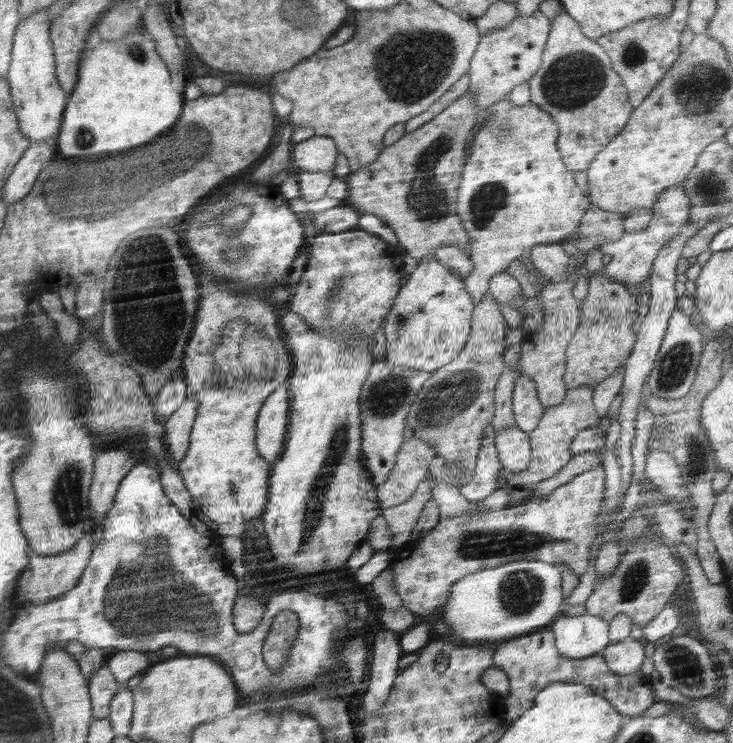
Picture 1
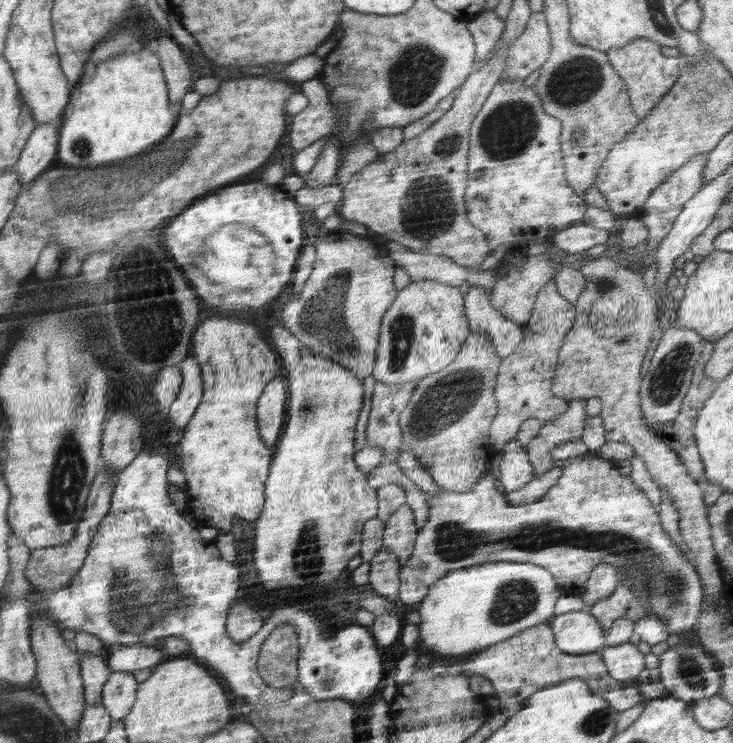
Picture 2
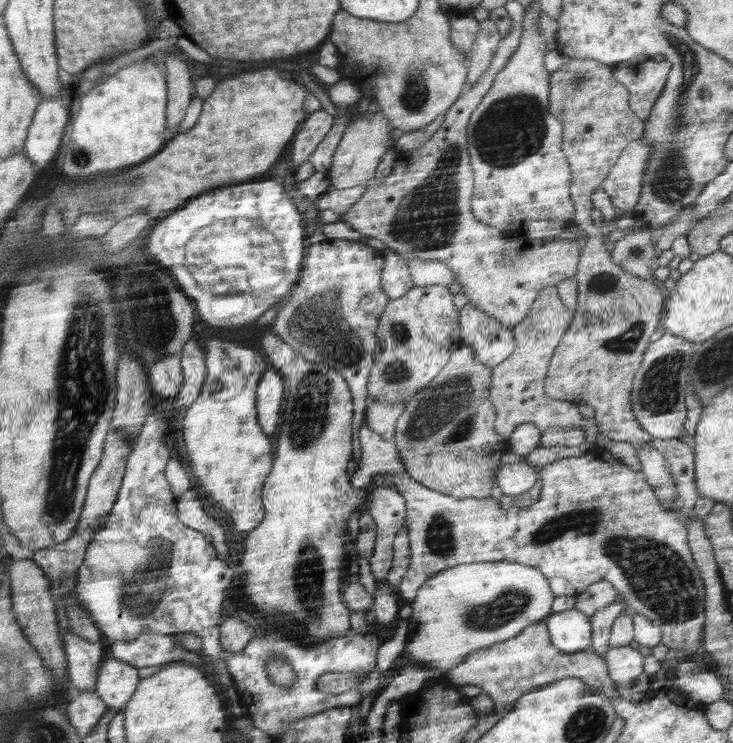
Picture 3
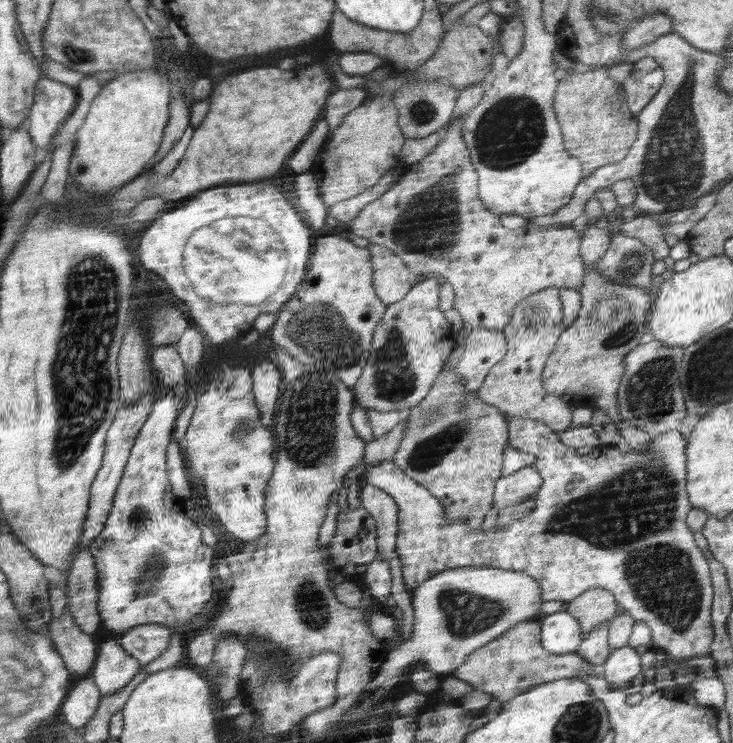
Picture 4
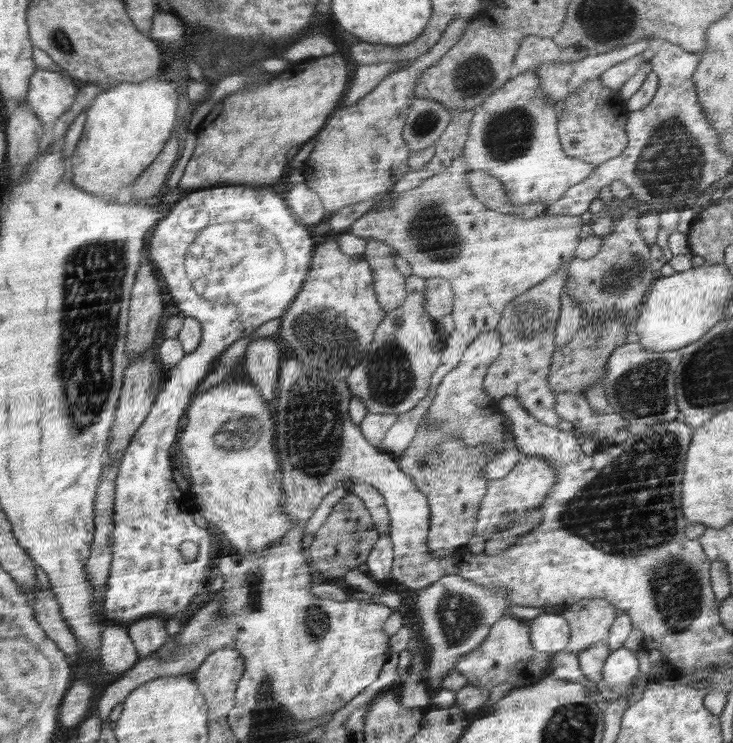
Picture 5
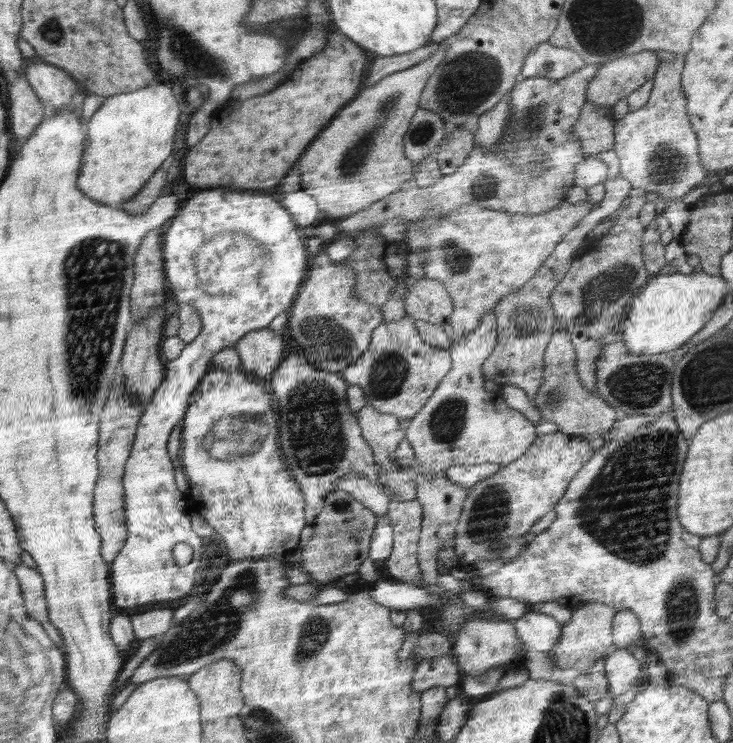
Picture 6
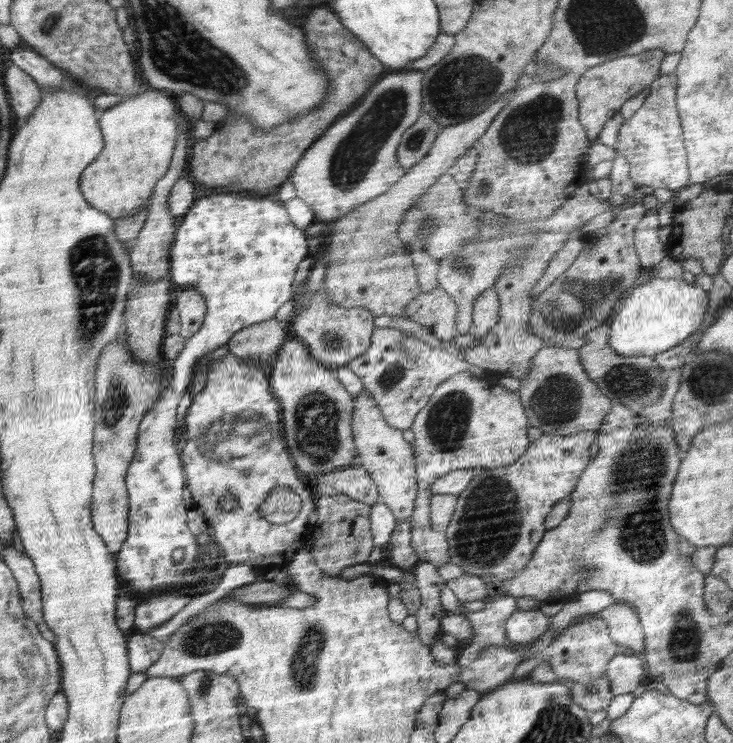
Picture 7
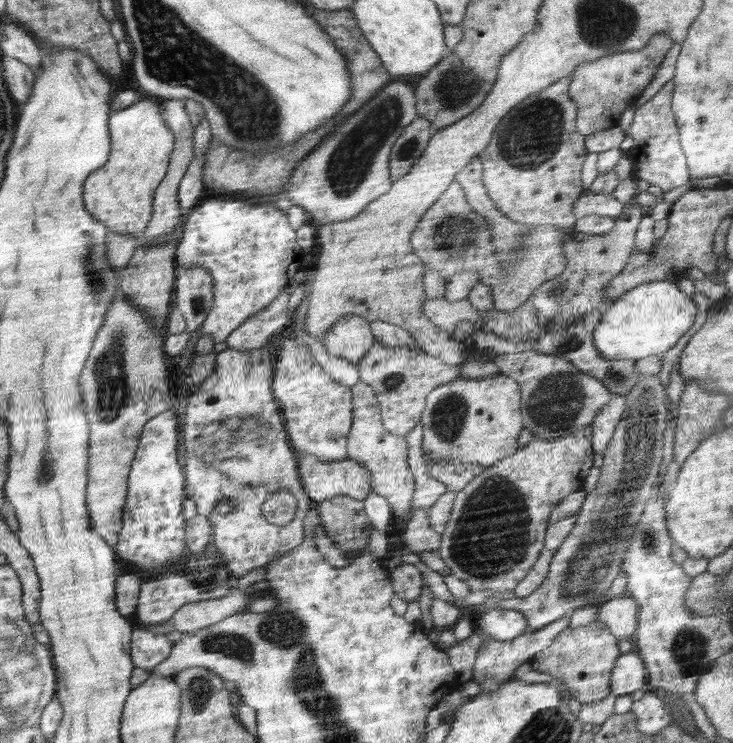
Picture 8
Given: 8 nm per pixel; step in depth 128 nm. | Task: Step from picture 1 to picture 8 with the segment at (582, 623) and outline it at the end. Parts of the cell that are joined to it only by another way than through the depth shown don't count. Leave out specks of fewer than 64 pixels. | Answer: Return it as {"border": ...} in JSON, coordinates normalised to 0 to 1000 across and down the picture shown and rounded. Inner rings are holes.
{"border":[[[677,817],[655,826],[647,841],[668,860],[694,863],[715,853],[719,830],[707,821]]]}

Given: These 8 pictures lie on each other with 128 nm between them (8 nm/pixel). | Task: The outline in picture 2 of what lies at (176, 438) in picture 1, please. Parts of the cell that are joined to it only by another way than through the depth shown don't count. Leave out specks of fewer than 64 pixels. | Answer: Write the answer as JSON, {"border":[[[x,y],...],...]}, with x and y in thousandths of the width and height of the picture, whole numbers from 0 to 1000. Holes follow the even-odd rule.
{"border":[[[265,480],[255,482],[244,494],[250,509],[247,524],[228,552],[232,565],[237,568],[239,575],[250,580],[251,587],[251,579],[276,538],[278,514],[271,487]]]}

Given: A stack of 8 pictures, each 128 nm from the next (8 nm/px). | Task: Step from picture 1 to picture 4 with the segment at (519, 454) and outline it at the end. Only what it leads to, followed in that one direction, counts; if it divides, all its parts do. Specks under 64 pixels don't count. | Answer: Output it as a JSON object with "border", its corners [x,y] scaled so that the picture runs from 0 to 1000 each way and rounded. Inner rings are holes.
{"border":[[[727,626],[685,641],[677,654],[675,677],[682,688],[692,681],[709,678],[734,664],[741,654],[741,642]]]}

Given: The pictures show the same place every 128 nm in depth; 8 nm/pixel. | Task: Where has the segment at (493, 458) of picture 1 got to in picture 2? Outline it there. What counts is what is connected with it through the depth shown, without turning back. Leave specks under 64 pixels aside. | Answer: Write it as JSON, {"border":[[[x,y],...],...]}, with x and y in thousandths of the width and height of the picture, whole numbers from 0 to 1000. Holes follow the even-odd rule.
{"border":[[[784,615],[769,619],[763,629],[765,637],[759,653],[738,673],[727,677],[694,678],[675,654],[679,643],[673,642],[670,627],[649,655],[636,664],[606,661],[598,668],[584,666],[584,700],[570,713],[562,751],[544,769],[548,786],[543,805],[551,813],[568,813],[581,805],[589,787],[614,770],[671,756],[712,756],[739,762],[757,774],[763,794],[771,801],[791,801],[806,771],[821,758],[840,763],[846,774],[851,773],[851,767],[868,762],[883,773],[880,805],[885,824],[910,840],[914,855],[930,853],[944,845],[959,814],[952,769],[944,764],[939,751],[928,743],[928,736],[907,715],[898,685],[883,665],[866,654],[859,641],[849,639],[843,626],[835,620]]]}

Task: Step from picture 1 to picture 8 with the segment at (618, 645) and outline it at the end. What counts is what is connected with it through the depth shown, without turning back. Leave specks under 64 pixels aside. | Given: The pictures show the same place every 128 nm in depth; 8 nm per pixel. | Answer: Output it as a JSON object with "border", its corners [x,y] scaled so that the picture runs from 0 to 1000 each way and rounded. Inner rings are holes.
{"border":[[[859,876],[846,883],[838,892],[839,899],[835,906],[835,935],[847,938],[850,935],[862,935],[870,926],[879,923],[881,913],[881,900],[879,899],[877,886],[870,879]]]}

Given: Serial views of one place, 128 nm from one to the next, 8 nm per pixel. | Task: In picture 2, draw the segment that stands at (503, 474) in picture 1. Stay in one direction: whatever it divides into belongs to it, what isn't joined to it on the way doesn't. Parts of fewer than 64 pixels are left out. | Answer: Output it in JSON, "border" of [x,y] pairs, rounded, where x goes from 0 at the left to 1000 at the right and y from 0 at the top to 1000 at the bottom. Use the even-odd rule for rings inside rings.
{"border":[[[780,536],[775,538],[776,548],[767,561],[742,569],[734,585],[719,599],[719,612],[730,629],[730,643],[741,639],[756,627],[753,610],[759,600],[769,599],[774,595],[791,594],[795,587],[798,565],[802,559],[797,549],[799,537]]]}

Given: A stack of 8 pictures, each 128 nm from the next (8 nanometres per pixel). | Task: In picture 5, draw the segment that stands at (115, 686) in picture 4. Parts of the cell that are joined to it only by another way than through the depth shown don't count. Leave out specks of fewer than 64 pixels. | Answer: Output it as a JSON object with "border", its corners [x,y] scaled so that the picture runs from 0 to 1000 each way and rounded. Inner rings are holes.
{"border":[[[149,840],[139,851],[136,868],[138,900],[147,910],[164,910],[191,887],[186,871],[169,840]]]}

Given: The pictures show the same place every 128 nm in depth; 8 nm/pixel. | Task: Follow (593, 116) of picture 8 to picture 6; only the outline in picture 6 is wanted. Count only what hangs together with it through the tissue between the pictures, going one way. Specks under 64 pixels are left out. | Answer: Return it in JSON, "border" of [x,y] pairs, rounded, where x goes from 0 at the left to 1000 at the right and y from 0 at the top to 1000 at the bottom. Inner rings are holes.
{"border":[[[894,69],[851,75],[817,89],[819,97],[801,118],[799,137],[814,145],[835,145],[850,132],[894,105],[902,81]]]}

